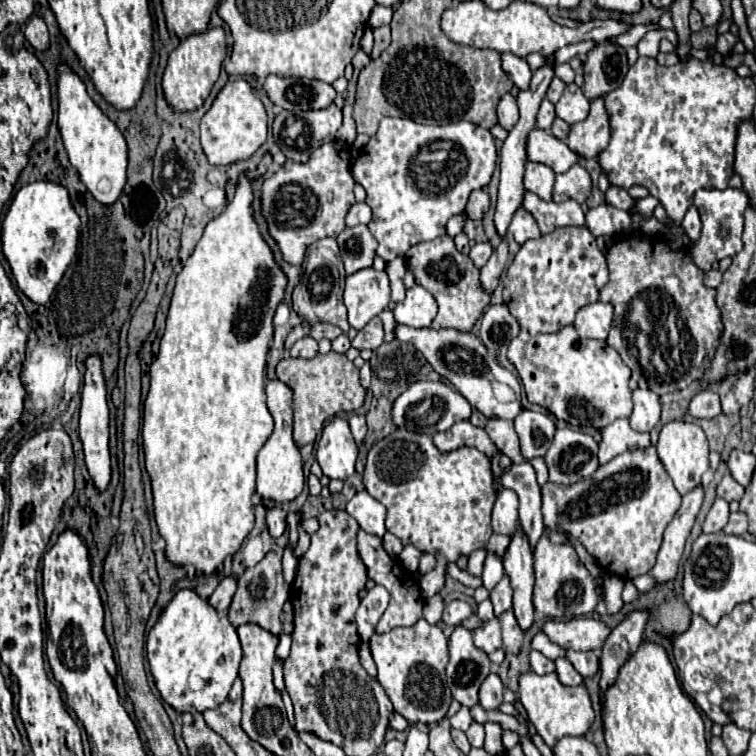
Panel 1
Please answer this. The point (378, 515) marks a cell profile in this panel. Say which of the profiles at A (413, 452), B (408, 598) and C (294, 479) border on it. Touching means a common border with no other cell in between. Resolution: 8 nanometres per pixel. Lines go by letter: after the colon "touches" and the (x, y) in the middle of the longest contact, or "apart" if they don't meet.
A: touches (380, 503)
B: touches (370, 533)
C: apart

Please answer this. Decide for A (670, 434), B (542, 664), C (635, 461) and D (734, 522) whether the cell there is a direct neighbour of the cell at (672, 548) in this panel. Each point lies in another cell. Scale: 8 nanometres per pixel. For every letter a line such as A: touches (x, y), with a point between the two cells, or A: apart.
A: touches (692, 489)
B: apart
C: touches (660, 542)
D: apart

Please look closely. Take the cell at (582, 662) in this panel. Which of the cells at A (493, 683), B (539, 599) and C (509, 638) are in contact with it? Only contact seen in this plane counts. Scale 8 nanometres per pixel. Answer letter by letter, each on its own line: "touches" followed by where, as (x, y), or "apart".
A: apart
B: apart
C: apart

